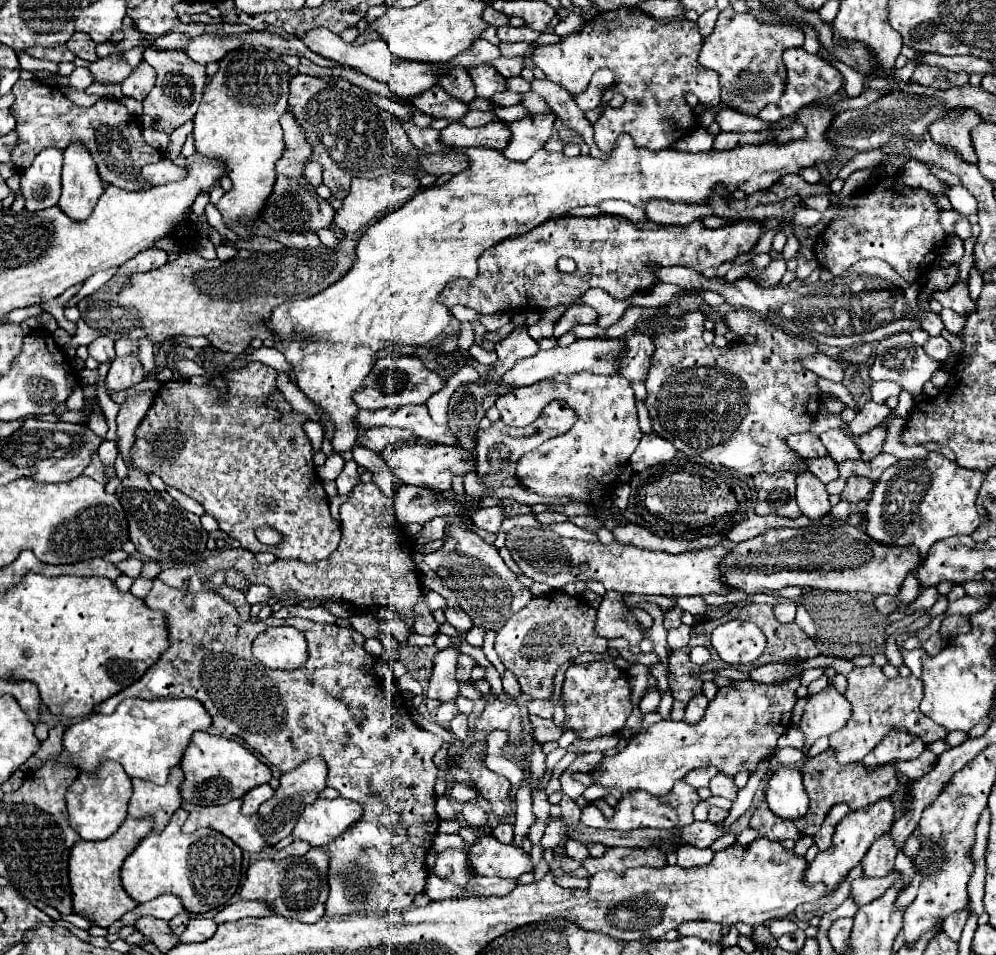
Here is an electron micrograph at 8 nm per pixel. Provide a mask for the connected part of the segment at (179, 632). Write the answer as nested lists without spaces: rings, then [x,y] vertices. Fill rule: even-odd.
[[[155,579],[153,581],[153,587],[151,591],[147,593],[147,597],[143,599],[147,607],[155,609],[155,611],[163,611],[165,613],[165,623],[167,623],[167,637],[169,637],[169,647],[167,651],[159,657],[159,661],[155,661],[149,671],[145,671],[145,675],[135,681],[133,685],[129,685],[127,689],[119,691],[117,695],[109,697],[107,701],[103,701],[97,711],[99,713],[113,713],[115,707],[127,699],[127,697],[141,697],[141,699],[175,699],[175,697],[193,697],[197,701],[201,701],[205,705],[205,709],[211,713],[213,717],[213,727],[223,735],[223,737],[241,737],[251,749],[259,751],[271,765],[275,765],[281,773],[285,771],[293,771],[299,763],[303,763],[305,759],[309,757],[315,757],[315,755],[321,755],[327,765],[329,765],[329,775],[327,775],[327,787],[333,787],[339,791],[339,795],[343,798],[353,799],[357,803],[363,805],[363,819],[359,823],[355,823],[349,831],[345,831],[339,839],[331,841],[327,845],[329,853],[331,853],[331,863],[329,863],[329,899],[325,903],[325,913],[327,915],[355,915],[355,913],[381,913],[381,911],[403,911],[403,909],[409,909],[415,895],[421,893],[425,889],[425,883],[427,883],[427,869],[425,869],[425,855],[427,851],[431,849],[431,843],[433,843],[433,837],[437,835],[437,827],[439,827],[439,817],[435,813],[435,779],[437,779],[437,767],[433,763],[433,757],[435,753],[441,749],[443,745],[443,739],[439,735],[433,735],[425,729],[421,729],[409,715],[407,707],[405,707],[405,701],[397,689],[397,679],[393,677],[391,673],[391,667],[385,659],[381,657],[373,657],[369,655],[365,649],[363,649],[363,641],[365,637],[361,633],[357,633],[355,629],[347,629],[347,627],[339,627],[339,625],[323,625],[323,623],[313,623],[313,621],[305,621],[305,619],[277,619],[277,617],[267,617],[263,621],[257,621],[257,623],[251,623],[251,621],[241,621],[239,615],[237,615],[237,609],[227,603],[219,593],[197,593],[197,595],[191,595],[191,593],[185,593],[185,591],[177,591],[177,589],[171,589],[167,587],[163,581]],[[275,625],[291,625],[299,631],[303,631],[305,639],[307,639],[307,649],[309,649],[309,659],[307,663],[303,665],[303,669],[295,669],[295,671],[271,671],[271,669],[265,669],[263,665],[257,663],[257,659],[253,657],[251,653],[251,643],[253,639],[263,633],[267,627],[275,627]]]

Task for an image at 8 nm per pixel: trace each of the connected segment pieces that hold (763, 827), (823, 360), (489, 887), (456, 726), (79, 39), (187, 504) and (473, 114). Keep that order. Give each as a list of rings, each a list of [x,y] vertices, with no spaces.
[[[763,800],[753,811],[751,827],[759,829],[771,841],[783,841],[783,839],[797,841],[801,837],[799,831],[795,831],[795,825],[791,821],[783,821],[769,811],[766,800]]]
[[[815,353],[815,355],[805,355],[801,359],[801,365],[805,369],[811,369],[813,373],[817,373],[819,377],[825,377],[829,381],[841,383],[843,381],[843,369],[839,367],[837,361],[833,361],[831,357],[827,357],[825,353]]]
[[[473,877],[465,885],[465,895],[505,895],[513,891],[519,883],[513,879],[499,879],[499,877]]]
[[[465,713],[455,715],[455,719],[451,721],[451,733],[453,733],[457,739],[465,739],[465,737],[467,737],[469,725],[467,725],[467,715],[465,715]]]
[[[75,31],[75,33],[71,35],[71,39],[67,41],[67,47],[69,47],[77,57],[81,57],[81,59],[85,59],[85,61],[95,61],[95,59],[97,59],[97,55],[95,55],[95,41],[91,41],[85,33]]]
[[[166,485],[165,490],[177,501],[182,509],[185,509],[186,511],[192,512],[196,515],[203,515],[205,513],[203,507],[199,503],[190,497],[187,497],[174,487]]]
[[[469,111],[463,119],[459,119],[459,123],[465,125],[465,127],[481,127],[481,125],[485,125],[485,123],[489,123],[493,119],[495,117],[489,111],[487,113],[483,113],[483,111]]]

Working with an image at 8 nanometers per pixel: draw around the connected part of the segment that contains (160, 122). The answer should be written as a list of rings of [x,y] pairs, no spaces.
[[[145,47],[143,61],[147,61],[157,71],[155,87],[143,99],[143,113],[149,115],[155,121],[153,127],[157,131],[171,135],[185,121],[191,121],[193,115],[195,115],[195,111],[197,111],[201,95],[203,95],[205,81],[207,81],[205,67],[199,65],[199,63],[195,63],[193,59],[189,59],[181,51],[157,51],[153,47]]]

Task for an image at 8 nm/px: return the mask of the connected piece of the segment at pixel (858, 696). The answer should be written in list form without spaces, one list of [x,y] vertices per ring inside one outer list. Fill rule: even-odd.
[[[867,665],[867,667],[855,667],[847,675],[847,691],[845,691],[847,701],[853,707],[851,719],[843,729],[839,729],[835,735],[829,737],[831,749],[835,749],[837,761],[839,763],[851,763],[851,761],[861,761],[879,741],[881,737],[891,729],[907,729],[911,733],[919,733],[919,737],[925,743],[945,739],[947,731],[933,723],[929,717],[925,717],[919,711],[919,701],[923,697],[923,683],[917,677],[895,677],[887,679],[881,673],[881,667]]]

